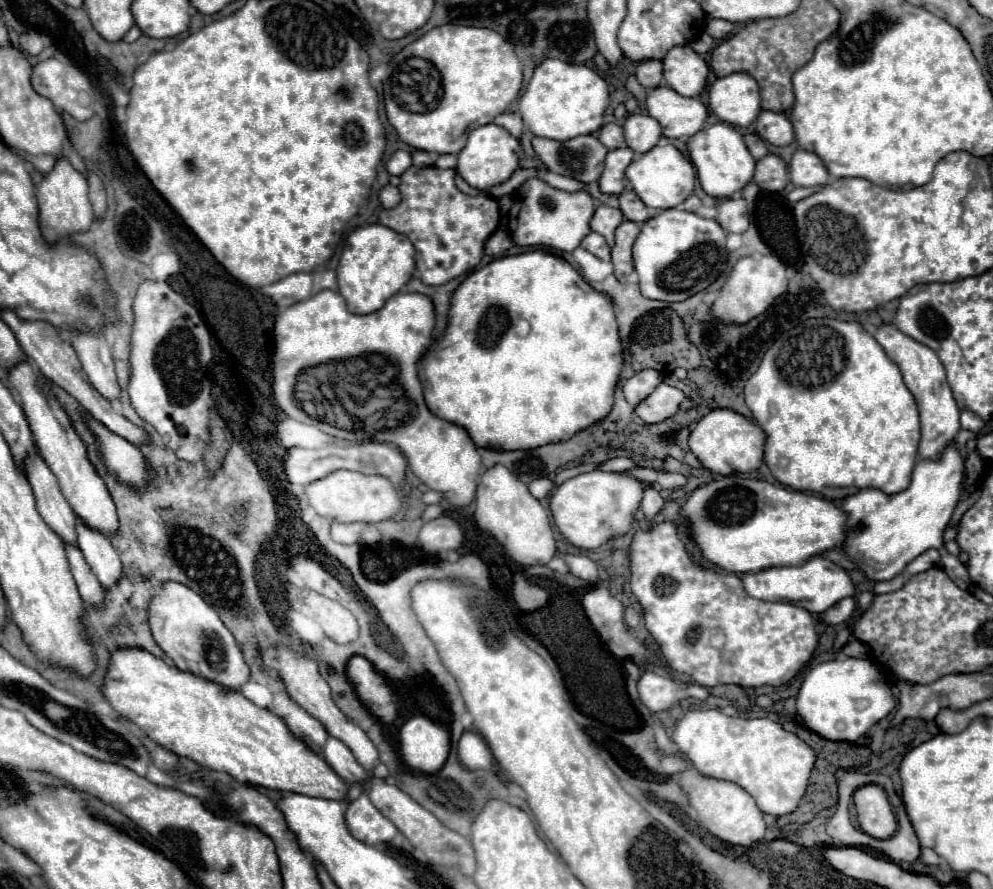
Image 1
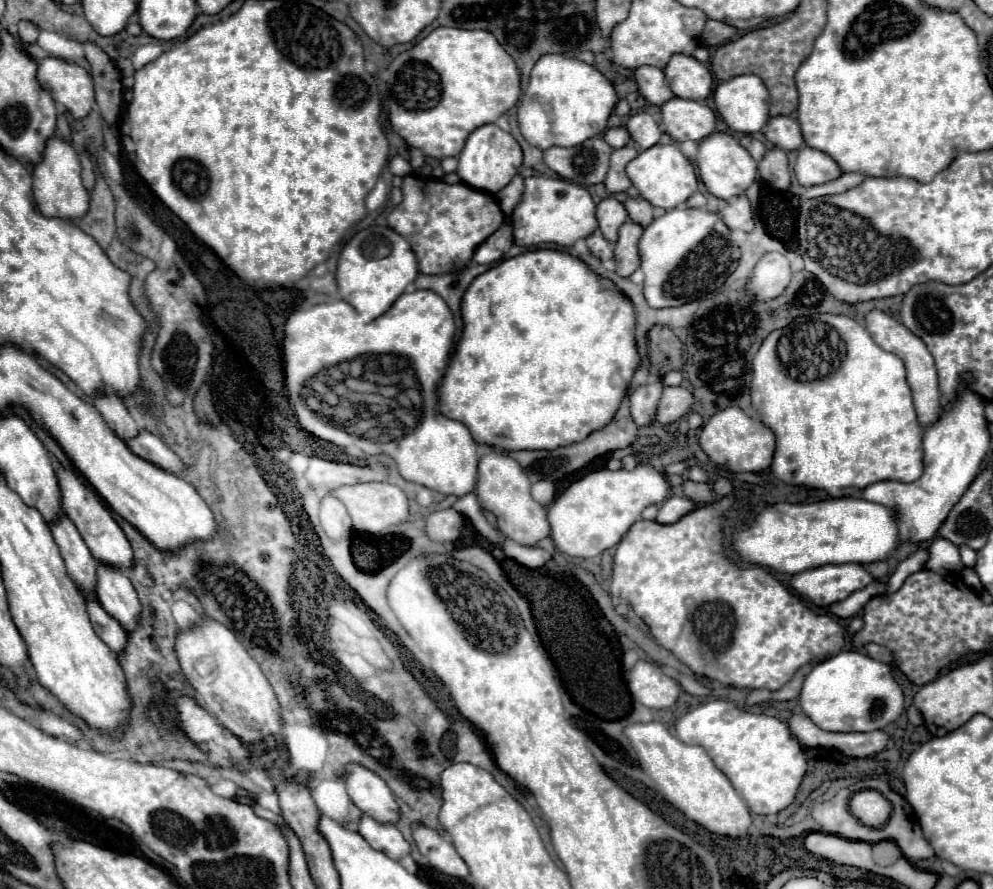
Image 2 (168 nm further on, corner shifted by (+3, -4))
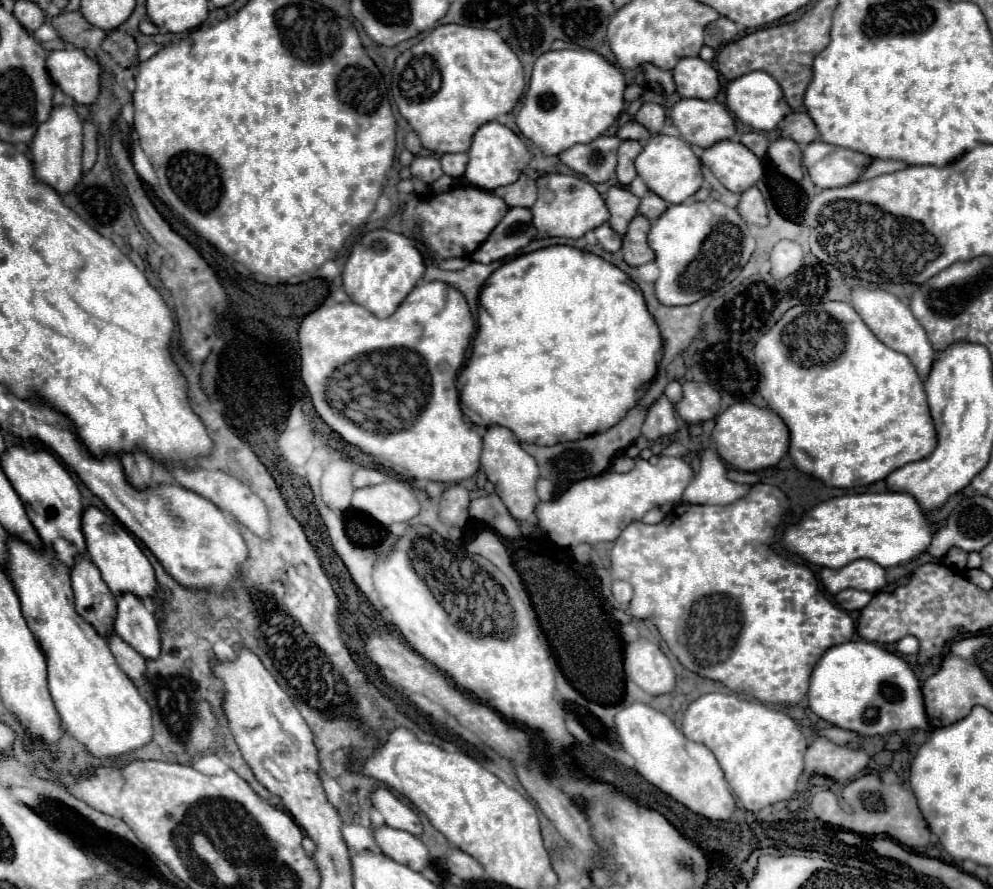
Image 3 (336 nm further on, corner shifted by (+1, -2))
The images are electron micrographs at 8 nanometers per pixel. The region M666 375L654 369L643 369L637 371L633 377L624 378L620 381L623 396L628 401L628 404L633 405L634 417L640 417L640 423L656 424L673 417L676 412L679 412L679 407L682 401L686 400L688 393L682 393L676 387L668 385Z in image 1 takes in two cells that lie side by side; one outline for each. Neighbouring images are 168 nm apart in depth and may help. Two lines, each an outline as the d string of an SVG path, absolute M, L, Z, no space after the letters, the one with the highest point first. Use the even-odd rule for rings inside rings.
M654 369L637 371L633 377L620 381L623 396L630 405L638 405L642 399L646 399L660 383L667 381L666 375Z
M669 382L660 383L646 399L633 406L634 417L640 417L640 423L656 424L673 417L679 412L682 401L686 400L688 393L682 393L676 387L670 387Z

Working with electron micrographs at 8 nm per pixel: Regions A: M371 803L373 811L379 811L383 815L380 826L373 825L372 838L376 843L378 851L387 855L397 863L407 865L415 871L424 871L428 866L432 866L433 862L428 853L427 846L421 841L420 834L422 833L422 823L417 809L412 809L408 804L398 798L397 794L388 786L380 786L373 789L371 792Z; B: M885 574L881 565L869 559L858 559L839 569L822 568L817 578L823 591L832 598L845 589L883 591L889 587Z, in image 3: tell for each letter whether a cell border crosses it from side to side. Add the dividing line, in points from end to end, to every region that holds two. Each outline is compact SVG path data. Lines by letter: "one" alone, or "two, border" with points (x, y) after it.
A: two, border (381, 822), (400, 829), (419, 836)
B: one

